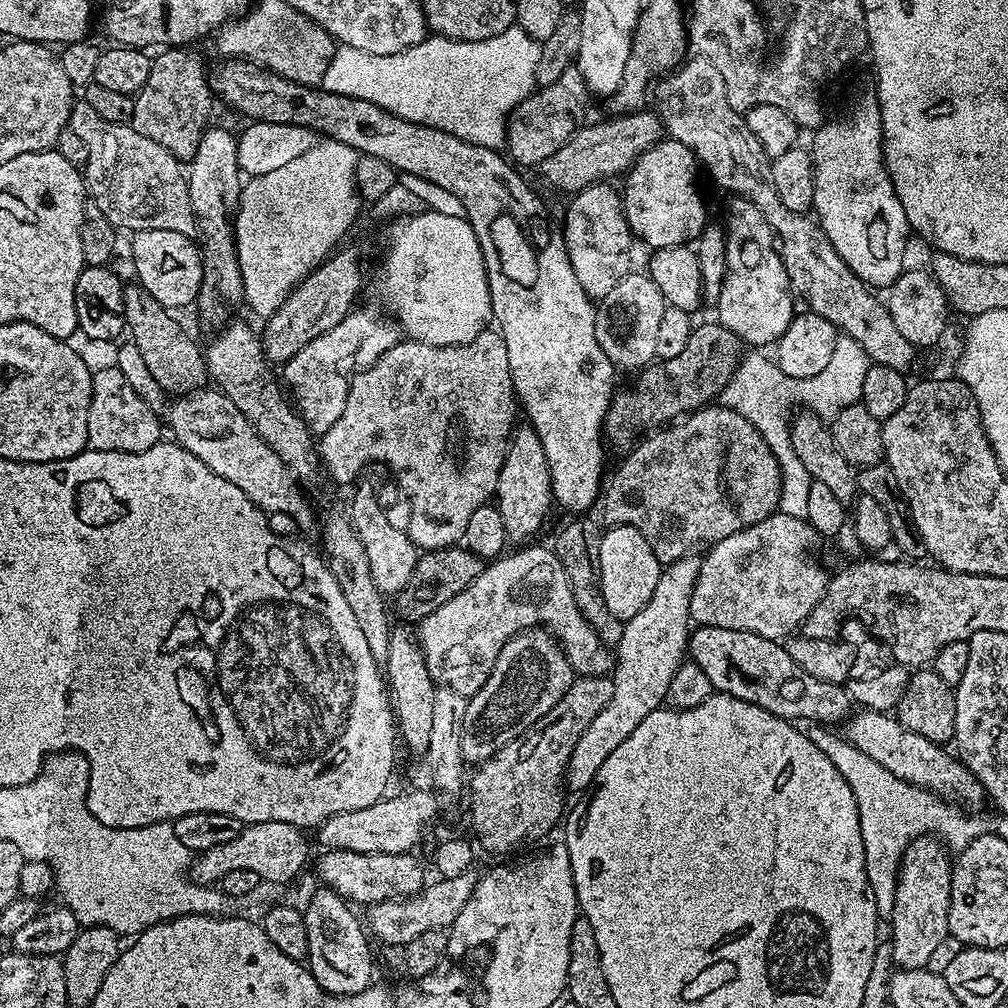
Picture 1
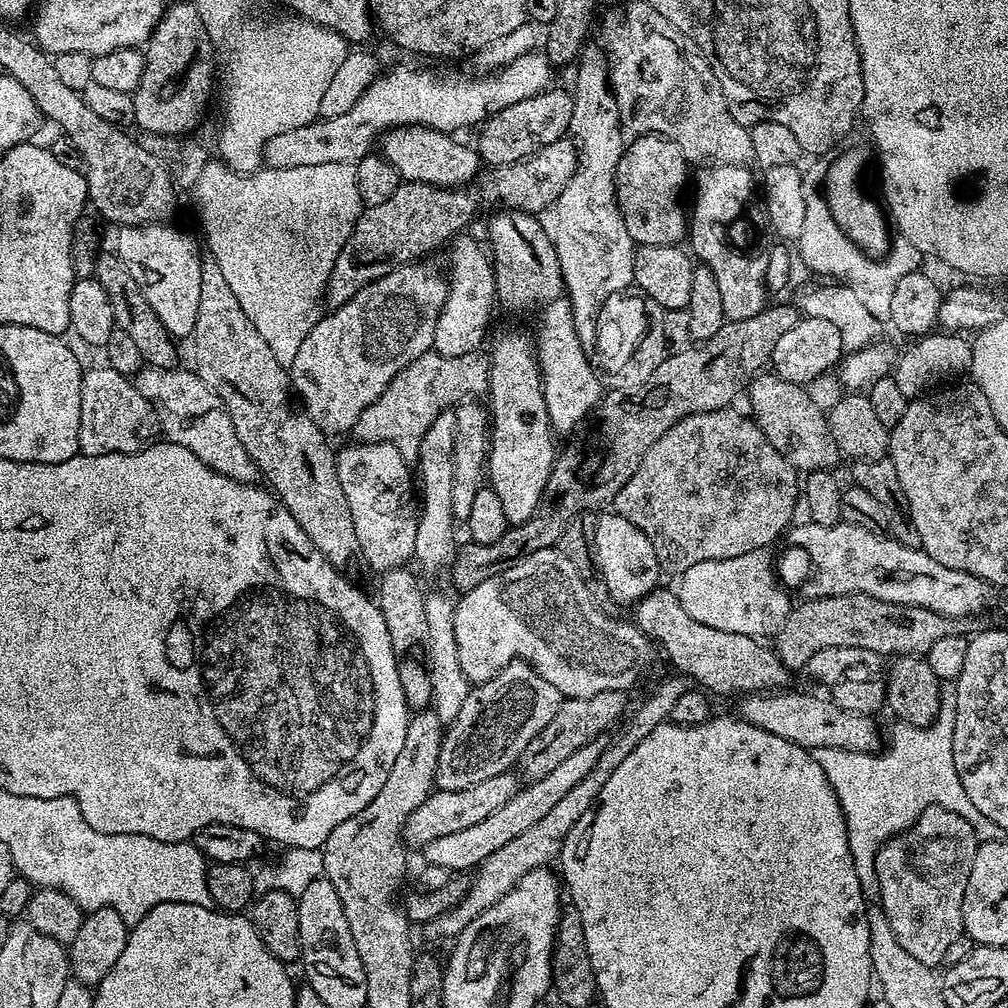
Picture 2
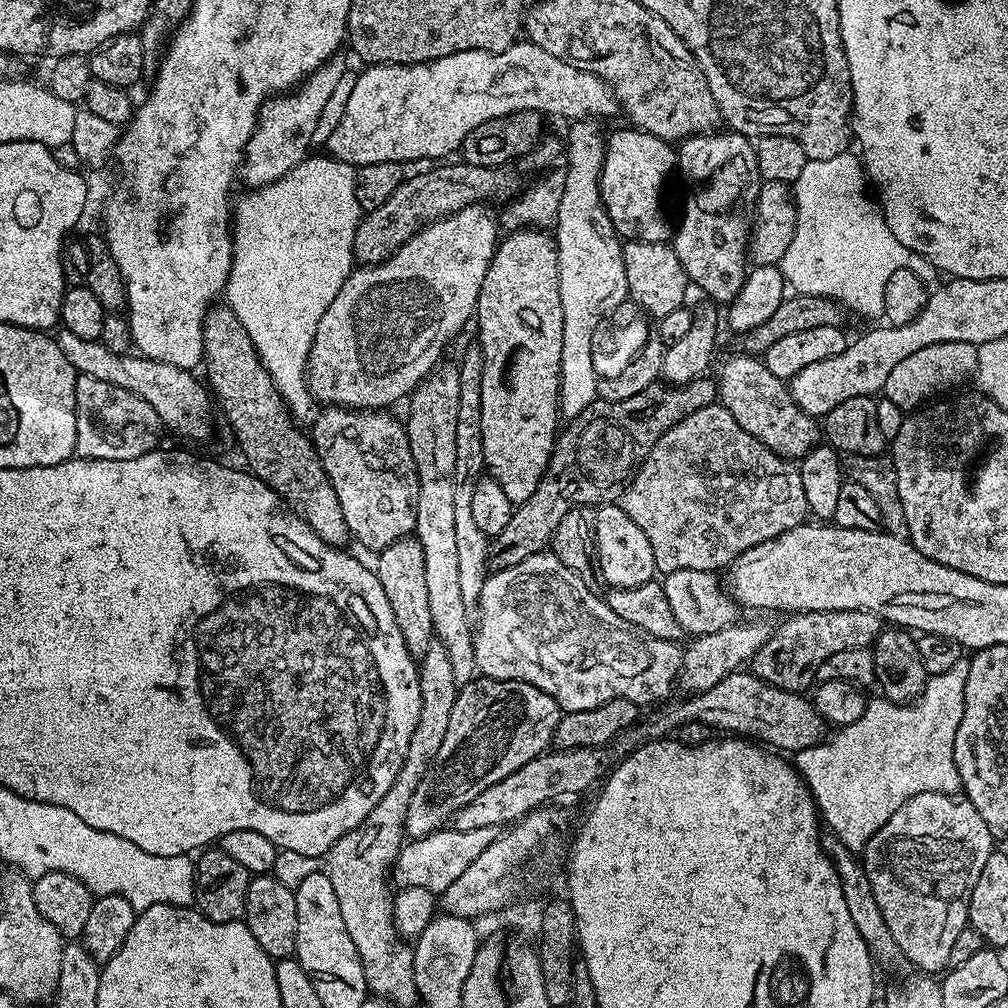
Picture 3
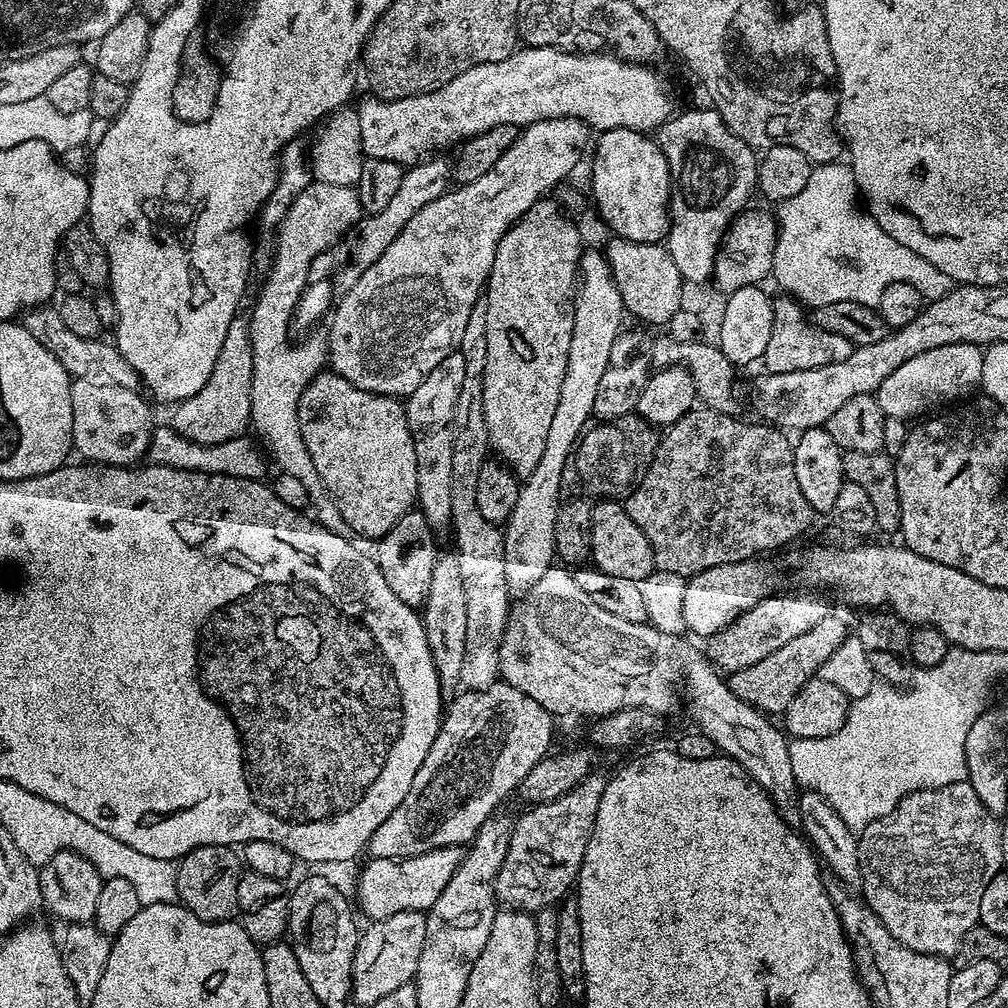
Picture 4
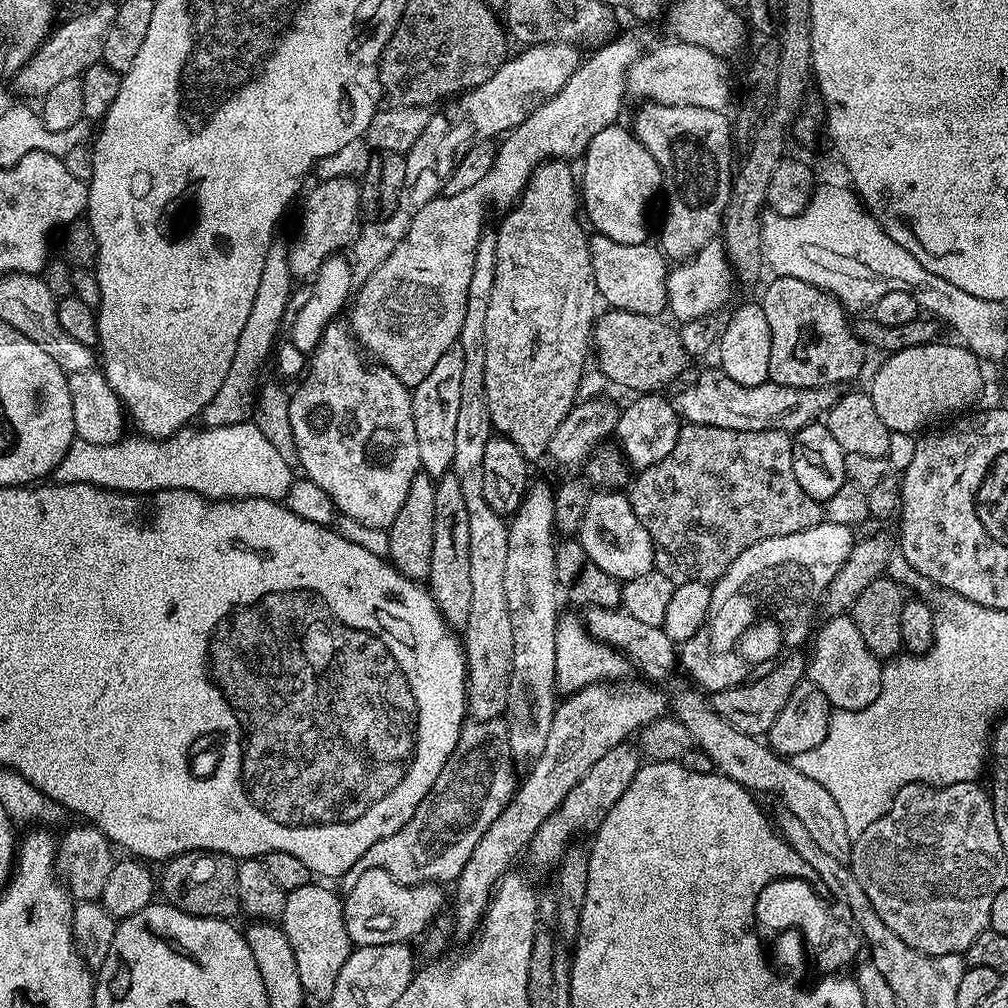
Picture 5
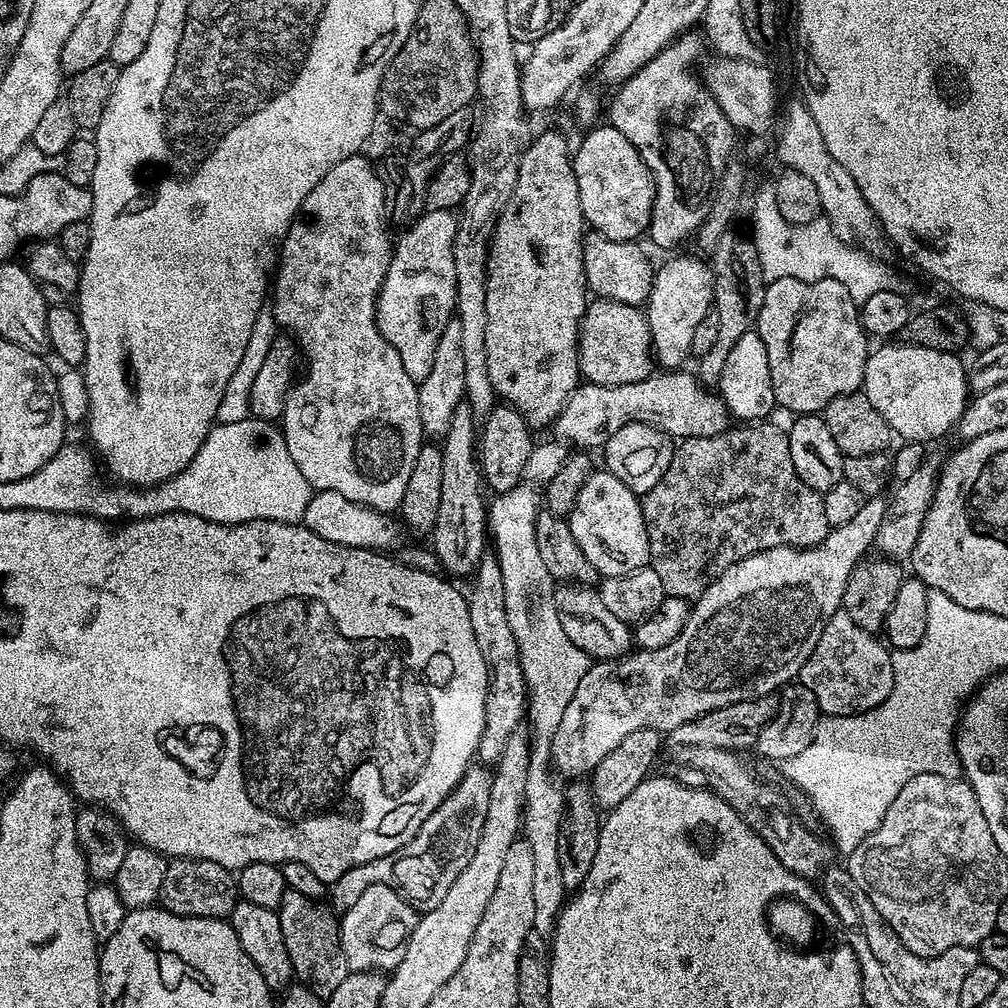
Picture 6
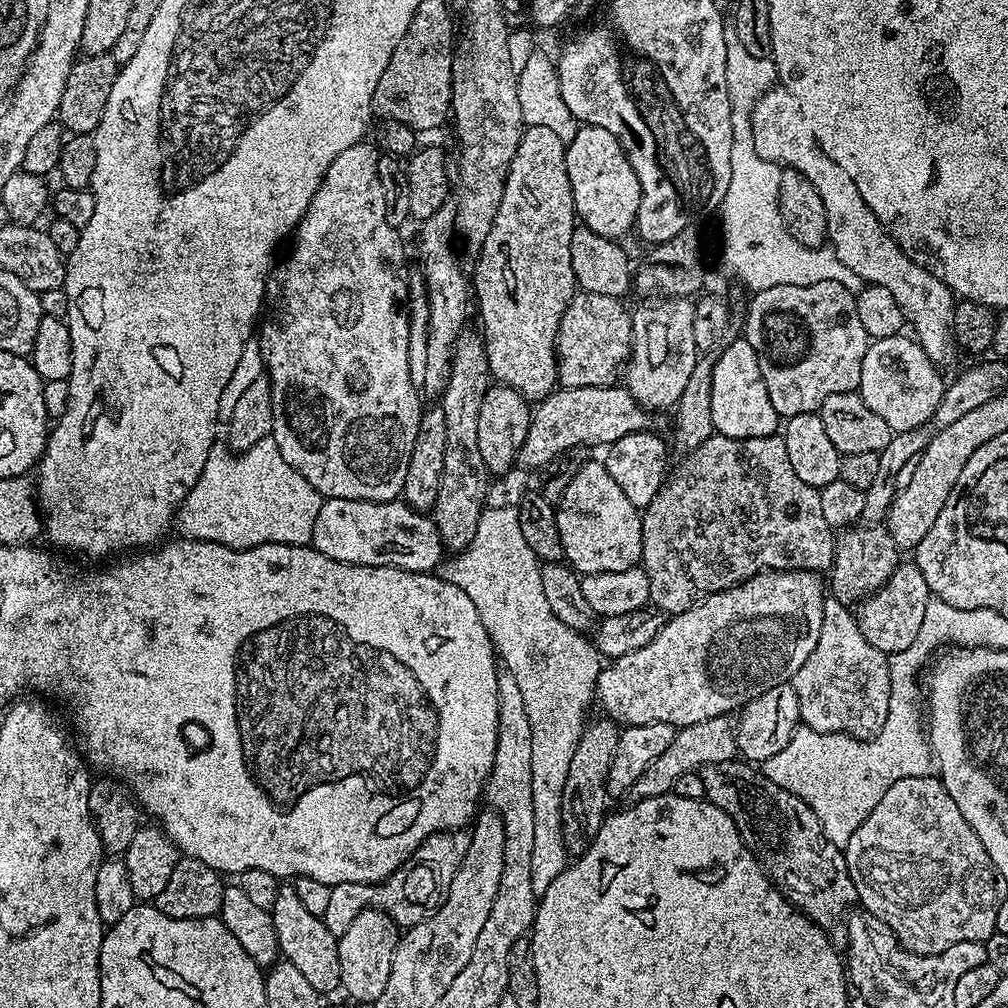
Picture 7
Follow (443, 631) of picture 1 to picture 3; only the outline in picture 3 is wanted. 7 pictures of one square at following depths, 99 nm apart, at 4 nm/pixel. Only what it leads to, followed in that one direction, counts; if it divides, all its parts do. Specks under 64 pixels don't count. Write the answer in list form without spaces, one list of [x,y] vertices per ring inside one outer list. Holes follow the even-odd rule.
[[[545,550],[534,554],[530,558],[518,562],[518,566],[493,571],[482,588],[478,605],[479,612],[480,621],[475,621],[473,639],[476,667],[479,675],[489,680],[521,680],[530,686],[538,686],[538,690],[550,694],[550,698],[554,698],[557,706],[564,712],[594,710],[614,698],[626,698],[630,702],[641,706],[652,704],[655,700],[664,702],[669,699],[667,696],[672,692],[672,684],[674,688],[677,683],[680,674],[681,645],[674,640],[654,638],[654,634],[646,634],[646,630],[636,628],[630,622],[625,622],[623,618],[618,618],[618,614],[614,614],[614,610],[610,610],[607,599],[601,598],[597,593],[590,591],[586,582],[582,582],[582,578],[578,574],[574,574],[574,570],[570,570],[570,566],[558,562],[558,558],[552,555],[551,551]]]

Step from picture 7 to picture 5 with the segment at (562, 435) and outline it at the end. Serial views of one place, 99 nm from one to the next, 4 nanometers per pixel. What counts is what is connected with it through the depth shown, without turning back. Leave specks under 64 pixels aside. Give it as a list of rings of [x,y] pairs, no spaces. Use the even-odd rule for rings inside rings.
[[[712,366],[693,378],[677,396],[674,396],[676,411],[689,424],[705,424],[718,426],[722,430],[770,430],[776,428],[780,432],[794,434],[802,426],[819,421],[828,409],[836,403],[838,396],[832,388],[791,388],[781,384],[759,384],[758,386],[742,386],[734,382],[719,366]]]

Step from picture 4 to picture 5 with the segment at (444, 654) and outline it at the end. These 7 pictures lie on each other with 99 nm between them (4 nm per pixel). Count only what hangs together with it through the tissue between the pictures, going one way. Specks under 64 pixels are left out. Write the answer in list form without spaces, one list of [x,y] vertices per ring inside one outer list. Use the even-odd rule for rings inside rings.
[[[454,475],[439,477],[434,494],[434,550],[430,553],[430,574],[426,587],[432,594],[432,600],[438,606],[444,621],[453,630],[462,630],[470,618],[470,521],[466,515],[466,502],[462,499],[462,489],[458,487],[458,478]]]

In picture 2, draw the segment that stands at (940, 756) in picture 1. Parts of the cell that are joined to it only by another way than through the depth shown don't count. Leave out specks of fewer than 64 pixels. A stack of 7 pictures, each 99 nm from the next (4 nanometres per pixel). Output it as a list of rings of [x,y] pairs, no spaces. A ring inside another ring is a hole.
[[[777,690],[771,694],[748,694],[738,709],[741,720],[750,722],[762,730],[768,730],[770,734],[778,734],[778,738],[786,738],[786,742],[794,742],[798,746],[815,750],[818,748],[833,748],[834,750],[846,750],[847,752],[867,752],[876,754],[882,748],[882,736],[880,740],[880,728],[875,724],[872,716],[853,714],[850,710],[842,710],[831,698],[824,700],[820,696],[811,696],[808,692],[792,692],[793,690]]]

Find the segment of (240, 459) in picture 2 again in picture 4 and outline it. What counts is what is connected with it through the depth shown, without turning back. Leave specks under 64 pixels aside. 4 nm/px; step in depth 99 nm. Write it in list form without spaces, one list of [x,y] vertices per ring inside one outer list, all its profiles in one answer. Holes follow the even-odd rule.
[[[55,307],[30,308],[23,313],[22,323],[26,330],[30,330],[30,334],[34,334],[34,338],[38,338],[38,342],[42,342],[42,346],[46,346],[46,350],[54,354],[54,358],[58,358],[58,362],[62,362],[62,366],[73,380],[117,384],[123,388],[141,387],[139,374],[134,370],[134,366],[130,366],[130,362],[126,362],[126,358],[122,358],[115,343],[108,341],[107,344],[104,338],[78,338],[78,334],[73,334],[71,330],[66,330],[66,326],[62,326],[62,318]]]

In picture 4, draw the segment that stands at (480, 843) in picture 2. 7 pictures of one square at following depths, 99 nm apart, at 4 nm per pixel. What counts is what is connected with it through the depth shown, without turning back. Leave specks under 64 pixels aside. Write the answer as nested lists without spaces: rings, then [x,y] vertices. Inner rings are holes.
[[[459,847],[439,848],[405,860],[369,859],[368,865],[360,872],[360,881],[356,884],[360,908],[372,922],[390,918],[392,914],[402,911],[427,913],[428,909],[434,906],[434,902],[438,902],[438,894],[446,890],[446,882],[454,878],[461,859],[462,852]]]

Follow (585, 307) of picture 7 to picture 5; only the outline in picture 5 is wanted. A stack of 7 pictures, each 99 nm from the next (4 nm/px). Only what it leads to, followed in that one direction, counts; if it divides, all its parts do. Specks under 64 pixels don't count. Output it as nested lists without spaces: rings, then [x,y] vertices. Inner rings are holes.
[[[601,311],[597,315],[590,337],[590,344],[594,349],[594,364],[596,360],[601,374],[606,379],[613,380],[618,387],[629,388],[632,394],[652,394],[657,390],[664,390],[667,384],[674,383],[687,370],[690,357],[686,349],[680,345],[679,331],[667,319],[665,320],[633,312]]]

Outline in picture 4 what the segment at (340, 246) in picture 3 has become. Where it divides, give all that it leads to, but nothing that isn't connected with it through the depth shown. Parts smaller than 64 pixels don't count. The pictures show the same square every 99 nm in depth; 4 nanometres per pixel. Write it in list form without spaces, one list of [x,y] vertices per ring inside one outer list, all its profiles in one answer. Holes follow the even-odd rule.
[[[308,183],[302,194],[298,194],[298,198],[294,198],[294,202],[288,207],[288,213],[275,233],[276,257],[272,260],[268,281],[260,288],[260,297],[252,308],[252,317],[247,317],[246,323],[254,354],[250,394],[251,427],[254,432],[256,428],[255,435],[259,443],[266,449],[271,463],[273,460],[281,473],[298,478],[302,482],[308,491],[310,512],[316,523],[338,534],[338,538],[346,538],[350,546],[358,550],[358,554],[375,561],[378,558],[378,539],[358,534],[358,530],[354,530],[354,526],[350,526],[350,522],[342,518],[334,498],[322,482],[322,474],[318,474],[317,468],[314,467],[310,450],[306,450],[306,438],[302,438],[302,426],[298,422],[298,404],[306,386],[310,386],[312,379],[325,371],[328,364],[327,335],[305,335],[301,344],[291,344],[288,341],[295,306],[304,288],[310,283],[308,271],[311,270],[312,263],[331,244],[336,244],[339,240],[341,243],[345,233],[355,228],[361,217],[359,194],[355,187]]]

